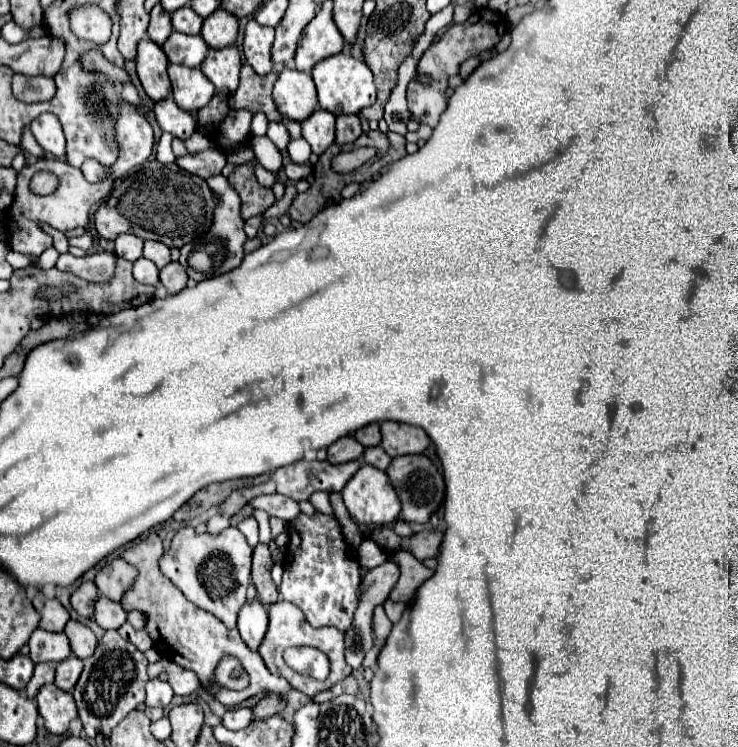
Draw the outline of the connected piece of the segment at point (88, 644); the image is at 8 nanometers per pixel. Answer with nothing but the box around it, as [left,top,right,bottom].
[64,621,96,659]

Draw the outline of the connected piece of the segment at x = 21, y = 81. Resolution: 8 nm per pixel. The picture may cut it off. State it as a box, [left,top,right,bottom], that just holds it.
[12,73,56,103]

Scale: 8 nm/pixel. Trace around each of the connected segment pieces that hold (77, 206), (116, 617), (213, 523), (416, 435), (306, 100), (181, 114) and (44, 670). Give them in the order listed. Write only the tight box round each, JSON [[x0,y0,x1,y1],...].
[[6,159,114,257],[96,597,126,631],[206,515,230,535],[380,421,430,457],[274,67,318,121],[154,97,196,141],[26,663,54,699]]

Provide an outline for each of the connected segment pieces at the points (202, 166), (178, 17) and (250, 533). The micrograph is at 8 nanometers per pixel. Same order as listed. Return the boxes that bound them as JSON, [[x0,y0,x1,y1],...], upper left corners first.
[[178,149,226,179],[172,7,202,35],[238,519,258,547]]

